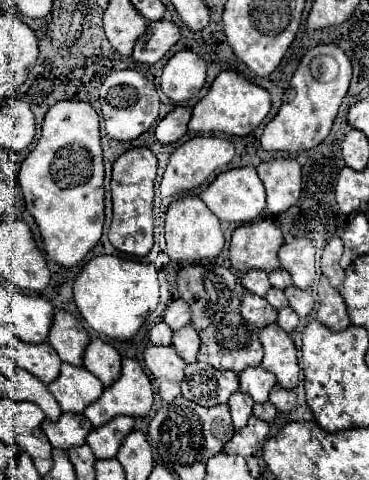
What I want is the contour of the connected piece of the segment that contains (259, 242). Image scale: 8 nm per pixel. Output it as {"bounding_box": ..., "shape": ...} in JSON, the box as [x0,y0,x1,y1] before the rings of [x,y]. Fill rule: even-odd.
{"bounding_box":[229,219,283,273],"shape":[[[261,219],[253,223],[245,223],[233,231],[229,259],[231,267],[239,273],[249,269],[275,271],[279,269],[277,251],[283,245],[283,235],[273,221]]]}

